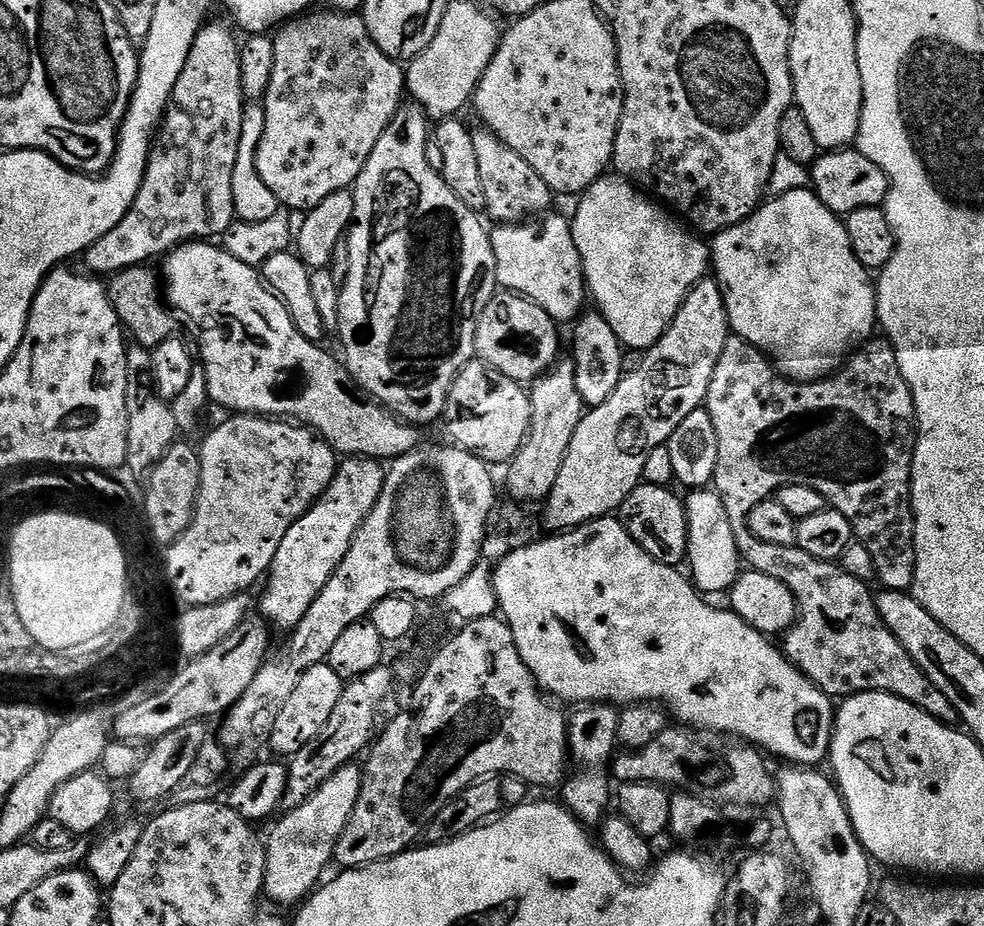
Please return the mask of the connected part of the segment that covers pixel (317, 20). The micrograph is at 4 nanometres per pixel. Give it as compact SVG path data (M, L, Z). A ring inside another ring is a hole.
M327 10L328 12L309 11L307 14L297 16L296 19L288 21L275 33L274 36L274 75L270 78L270 90L265 94L262 107L264 107L264 129L258 132L256 141L256 169L258 174L262 174L262 182L270 186L270 191L274 193L274 198L285 209L293 213L307 213L309 208L318 206L325 198L330 198L330 194L338 194L351 189L355 185L358 174L366 166L370 154L374 154L374 146L378 146L378 138L390 126L394 114L399 110L402 101L406 96L406 72L397 61L392 60L370 38L370 30L366 30L366 22L363 15L350 12L338 12Z

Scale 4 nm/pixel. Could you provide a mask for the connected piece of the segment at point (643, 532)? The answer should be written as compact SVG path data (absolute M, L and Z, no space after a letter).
M640 483L626 498L620 507L624 528L658 562L680 566L688 558L688 510L683 499L680 500L672 493L671 487L663 488L653 484Z

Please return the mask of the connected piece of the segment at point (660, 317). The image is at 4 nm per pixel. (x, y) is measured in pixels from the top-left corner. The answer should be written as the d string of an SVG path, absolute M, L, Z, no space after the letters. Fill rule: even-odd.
M605 174L601 176L599 180L595 180L592 185L588 187L587 192L579 197L578 203L580 203L580 205L576 208L576 217L573 215L570 220L572 237L578 246L578 254L584 263L584 283L588 285L588 291L594 304L596 300L595 307L606 318L606 322L610 322L611 328L614 329L614 334L618 334L618 338L625 349L647 350L653 348L653 346L660 341L661 334L671 326L673 318L676 317L678 310L682 306L682 302L688 296L688 291L690 291L698 281L705 279L707 272L704 271L709 271L710 268L709 245L707 243L703 244L703 242L700 241L703 239L701 239L695 231L685 227L667 207L661 206L655 199L649 198L637 185L633 184L631 180L625 180L624 177L619 174Z

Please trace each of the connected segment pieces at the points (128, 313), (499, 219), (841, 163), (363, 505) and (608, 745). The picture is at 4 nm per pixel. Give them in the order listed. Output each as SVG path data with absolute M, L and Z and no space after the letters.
M151 267L127 268L115 273L107 281L106 287L110 302L116 307L120 322L130 333L135 343L143 348L153 349L177 335L180 327L186 324L185 317L177 312L162 295L162 280L159 275L151 272Z
M480 126L473 131L474 151L478 158L478 167L482 169L482 187L486 193L486 216L489 221L495 222L497 225L519 224L529 218L539 217L541 214L547 213L548 208L554 199L554 193L550 186L546 186L546 182L542 182L542 178L538 178L538 170L534 170L534 166L530 166L530 162L526 162L526 158L514 154L514 150L510 150L510 146L506 146L506 142L502 142L487 128Z
M852 146L839 150L828 150L817 156L816 163L810 168L810 188L816 197L827 206L831 212L841 218L846 218L854 210L863 208L879 208L888 197L888 175L866 154Z
M349 456L339 461L336 476L330 482L328 489L321 494L320 499L309 508L306 514L302 514L292 523L290 530L286 530L286 538L282 538L282 546L278 546L278 554L274 554L272 567L266 573L268 589L265 590L264 597L260 600L261 613L259 612L259 615L269 625L277 624L280 628L293 630L302 622L302 618L306 618L306 610L310 610L310 606L314 606L318 594L326 586L326 582L330 582L330 578L338 570L342 558L346 558L358 530L366 522L370 510L374 510L384 489L385 477L385 465L371 456Z
M607 702L586 704L573 712L576 713L571 713L568 722L568 750L574 767L562 785L562 803L581 824L596 826L609 815L608 807L614 804L614 780L610 775L610 765L618 752L620 712Z

